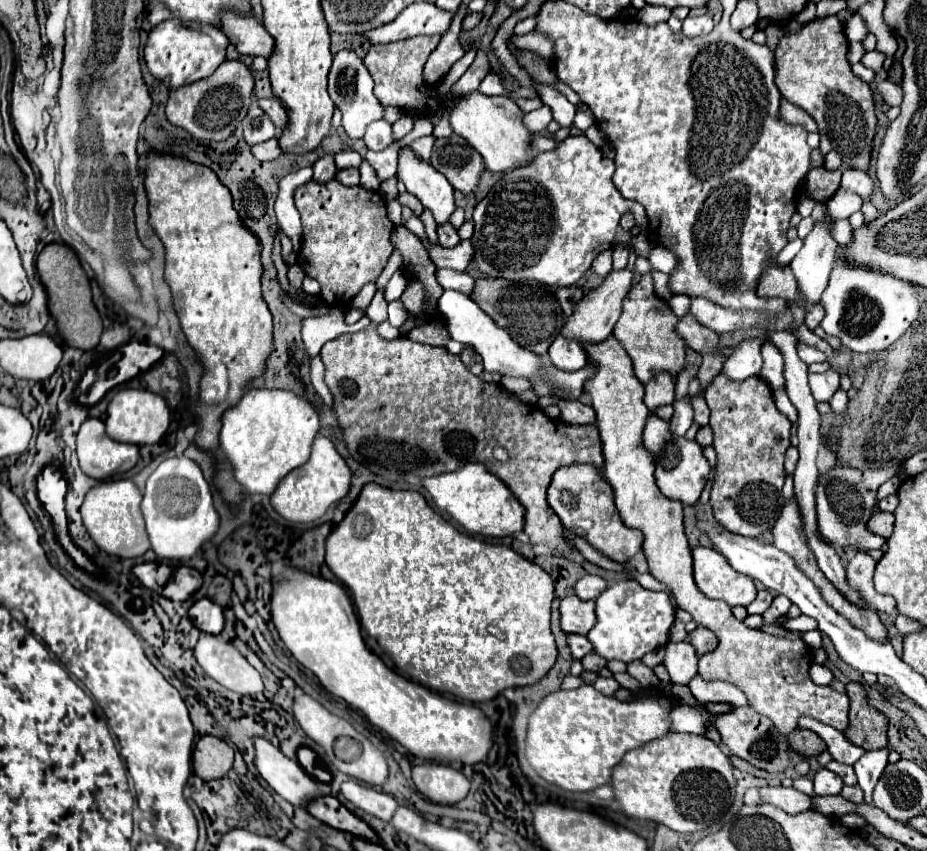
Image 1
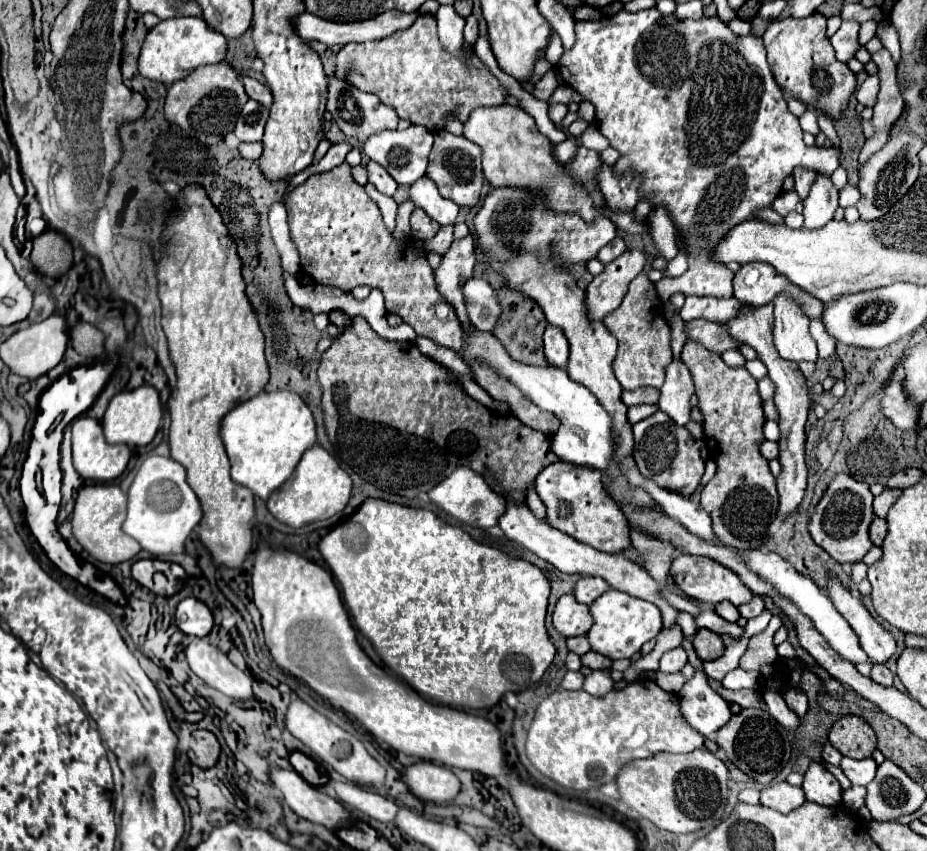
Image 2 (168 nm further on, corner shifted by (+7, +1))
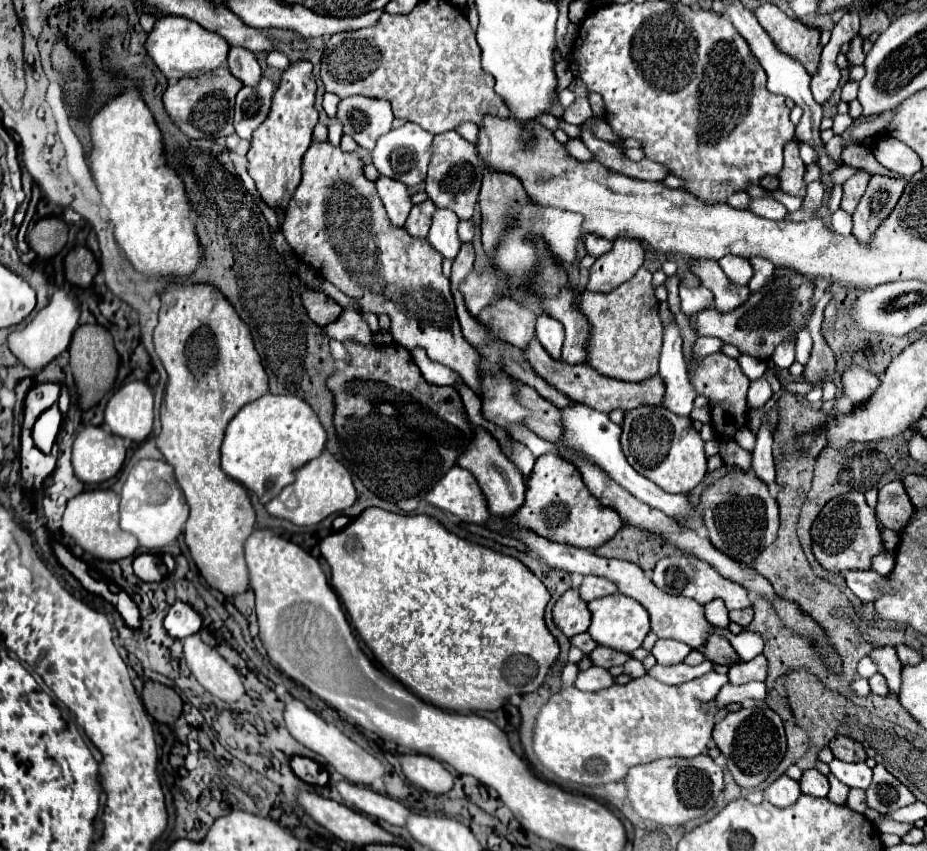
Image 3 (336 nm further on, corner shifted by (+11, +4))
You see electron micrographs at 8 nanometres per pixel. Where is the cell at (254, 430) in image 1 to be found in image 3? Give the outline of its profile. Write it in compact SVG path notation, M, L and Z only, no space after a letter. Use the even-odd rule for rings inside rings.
M266 393L244 405L230 421L222 443L222 471L256 493L260 503L268 503L294 481L294 469L320 455L324 443L326 431L304 399Z

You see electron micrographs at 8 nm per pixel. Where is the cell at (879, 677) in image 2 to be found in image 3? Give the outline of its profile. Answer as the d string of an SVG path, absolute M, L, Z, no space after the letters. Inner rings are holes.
M876 673L876 675L872 675L872 677L868 679L868 683L870 683L872 693L876 693L876 695L886 695L886 693L888 693L888 685L886 685L884 675Z

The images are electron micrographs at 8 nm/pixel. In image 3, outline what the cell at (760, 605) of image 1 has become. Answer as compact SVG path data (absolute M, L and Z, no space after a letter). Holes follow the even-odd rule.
M748 607L748 609L738 609L738 611L730 611L730 621L742 625L742 627L748 627L754 619L754 607Z

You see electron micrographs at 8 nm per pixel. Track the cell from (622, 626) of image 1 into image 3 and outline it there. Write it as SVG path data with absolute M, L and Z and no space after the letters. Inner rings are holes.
M614 593L614 595L600 597L596 601L590 601L588 609L592 613L592 625L588 629L590 637L598 645L612 647L614 651L624 651L630 655L634 649L638 649L642 645L646 633L650 631L648 611L644 607L640 607L640 603L636 603L636 599L628 599L622 593Z

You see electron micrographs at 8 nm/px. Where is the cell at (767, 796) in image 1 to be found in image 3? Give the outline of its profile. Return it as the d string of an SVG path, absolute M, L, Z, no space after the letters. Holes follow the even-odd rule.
M782 775L778 777L774 783L770 783L764 789L764 801L776 805L776 807L788 807L792 803L796 803L796 799L802 795L798 781Z

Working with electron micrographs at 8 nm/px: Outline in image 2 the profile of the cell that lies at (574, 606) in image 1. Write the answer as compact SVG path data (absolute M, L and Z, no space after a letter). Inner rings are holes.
M566 594L556 602L556 610L554 610L554 628L568 636L582 636L590 630L590 626L594 624L588 606L576 602L574 594Z

